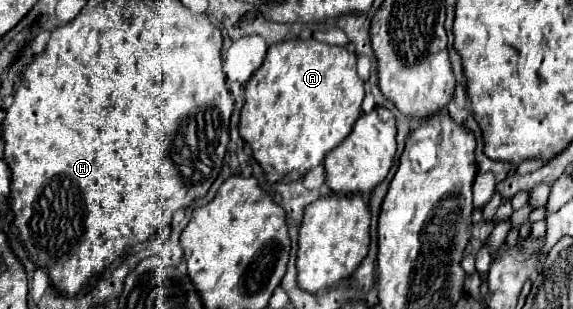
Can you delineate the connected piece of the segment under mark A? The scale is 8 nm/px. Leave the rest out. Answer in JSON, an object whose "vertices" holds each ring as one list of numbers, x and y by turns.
{"vertices":[[314,38,308,40,308,42,286,40,286,42,278,42,278,44,268,46,268,54,266,54,266,60,264,60,262,68,258,68,258,72,254,72,254,76,248,80,248,84,246,84,246,104,242,106,242,112,240,112,238,130,240,130,242,140,252,148,252,158,262,166,268,184,276,184,276,182,280,182,282,178,286,178,292,172,296,172,298,176,304,176,306,172,310,172,312,168,316,168,318,164,322,164,324,156,332,148,336,148,352,132,354,122,362,116,362,100,364,100,364,82,356,74,356,56,350,50,346,50,344,46,326,46,326,44,320,44]]}

